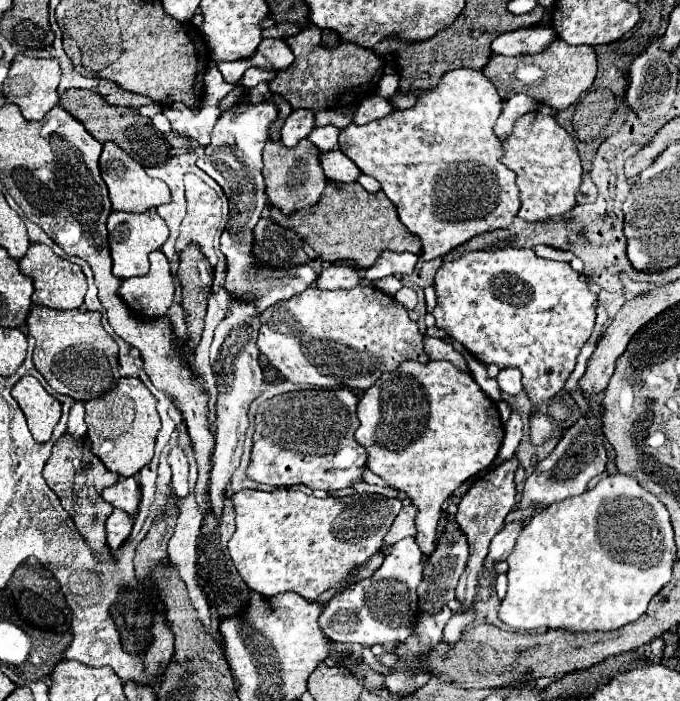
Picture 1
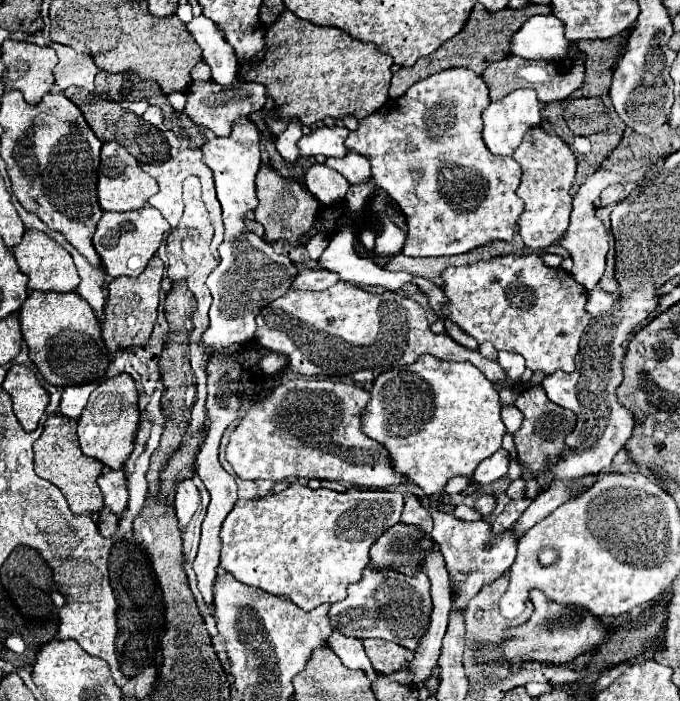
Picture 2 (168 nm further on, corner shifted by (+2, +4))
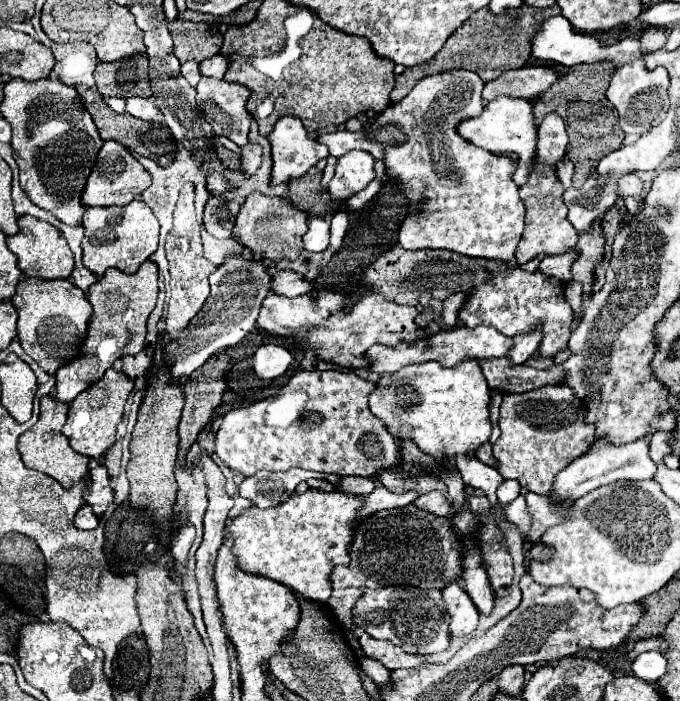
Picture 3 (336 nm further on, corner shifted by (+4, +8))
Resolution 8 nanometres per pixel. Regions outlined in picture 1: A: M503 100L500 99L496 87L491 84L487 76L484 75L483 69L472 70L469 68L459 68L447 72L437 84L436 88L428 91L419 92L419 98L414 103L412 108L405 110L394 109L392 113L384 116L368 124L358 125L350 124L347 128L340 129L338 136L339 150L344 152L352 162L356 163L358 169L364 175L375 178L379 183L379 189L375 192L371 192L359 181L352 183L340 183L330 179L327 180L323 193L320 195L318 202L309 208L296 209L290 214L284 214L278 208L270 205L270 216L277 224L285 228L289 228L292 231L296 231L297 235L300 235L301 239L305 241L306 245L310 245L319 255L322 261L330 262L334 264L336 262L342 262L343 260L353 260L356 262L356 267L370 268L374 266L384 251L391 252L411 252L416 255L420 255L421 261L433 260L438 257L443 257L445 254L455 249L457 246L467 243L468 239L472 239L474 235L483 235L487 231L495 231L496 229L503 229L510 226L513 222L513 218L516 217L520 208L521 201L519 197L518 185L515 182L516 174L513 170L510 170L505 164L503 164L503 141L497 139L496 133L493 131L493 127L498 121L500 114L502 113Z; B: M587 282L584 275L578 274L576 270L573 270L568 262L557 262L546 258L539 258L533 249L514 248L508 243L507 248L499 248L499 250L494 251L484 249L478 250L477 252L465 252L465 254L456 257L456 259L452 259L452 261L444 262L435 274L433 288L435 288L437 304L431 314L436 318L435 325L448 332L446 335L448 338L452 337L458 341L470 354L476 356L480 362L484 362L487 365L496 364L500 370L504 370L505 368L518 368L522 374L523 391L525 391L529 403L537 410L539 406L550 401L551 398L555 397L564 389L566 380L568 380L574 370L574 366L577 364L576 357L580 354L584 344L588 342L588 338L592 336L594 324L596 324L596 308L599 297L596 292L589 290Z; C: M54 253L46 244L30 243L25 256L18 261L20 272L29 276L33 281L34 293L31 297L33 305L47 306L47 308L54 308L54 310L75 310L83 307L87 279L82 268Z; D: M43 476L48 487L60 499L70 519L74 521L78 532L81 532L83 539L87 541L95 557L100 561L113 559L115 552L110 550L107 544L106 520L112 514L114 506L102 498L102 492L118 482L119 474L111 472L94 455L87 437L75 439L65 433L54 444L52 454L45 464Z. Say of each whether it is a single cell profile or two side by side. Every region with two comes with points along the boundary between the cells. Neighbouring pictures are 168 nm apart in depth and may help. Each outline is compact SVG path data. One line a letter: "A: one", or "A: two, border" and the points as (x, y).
A: two, border (380, 188), (395, 205), (399, 220), (420, 240), (420, 254)
B: one
C: one
D: one

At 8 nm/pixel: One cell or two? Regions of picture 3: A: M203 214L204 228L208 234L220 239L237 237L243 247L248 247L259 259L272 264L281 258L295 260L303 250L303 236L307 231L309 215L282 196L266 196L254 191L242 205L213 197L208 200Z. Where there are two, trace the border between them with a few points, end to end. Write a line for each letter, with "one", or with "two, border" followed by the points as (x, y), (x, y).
A: two, border (240, 205), (233, 229), (235, 236)

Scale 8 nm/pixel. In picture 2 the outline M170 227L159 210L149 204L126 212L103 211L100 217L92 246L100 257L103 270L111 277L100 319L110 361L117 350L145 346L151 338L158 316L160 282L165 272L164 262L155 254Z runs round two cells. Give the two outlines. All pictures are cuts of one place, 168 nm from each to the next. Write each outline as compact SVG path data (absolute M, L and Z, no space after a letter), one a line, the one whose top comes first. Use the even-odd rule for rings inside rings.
M149 204L126 212L103 211L92 237L92 246L100 257L108 277L137 277L144 272L149 260L160 248L165 234L171 230L170 227L159 210Z
M154 255L149 260L144 272L137 277L119 276L111 279L108 296L101 314L101 334L105 339L108 359L112 361L117 350L126 350L145 346L158 316L160 282L164 275L164 262Z

